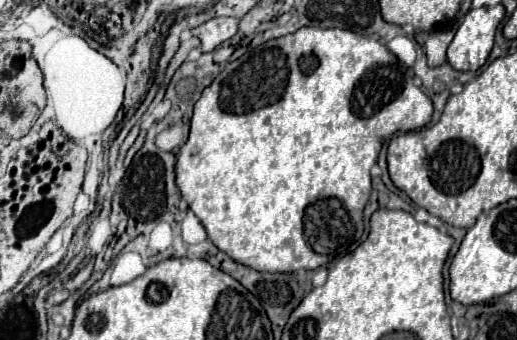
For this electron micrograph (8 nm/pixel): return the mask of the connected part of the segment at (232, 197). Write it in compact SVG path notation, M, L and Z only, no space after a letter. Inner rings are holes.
M309 26L299 28L295 34L269 40L249 50L235 62L229 62L223 68L223 72L211 82L211 86L203 90L201 98L195 102L191 132L187 142L179 148L179 156L175 164L175 184L183 200L187 202L187 206L205 226L209 240L229 258L257 272L297 272L301 268L315 270L351 252L363 236L361 216L371 194L369 170L377 162L383 140L391 138L391 134L411 132L425 126L433 114L433 104L429 96L425 96L421 88L413 84L413 80L405 74L405 70L407 70L405 64L401 64L379 40L371 40L349 30L339 30L339 28L323 30L323 28L309 28Z

